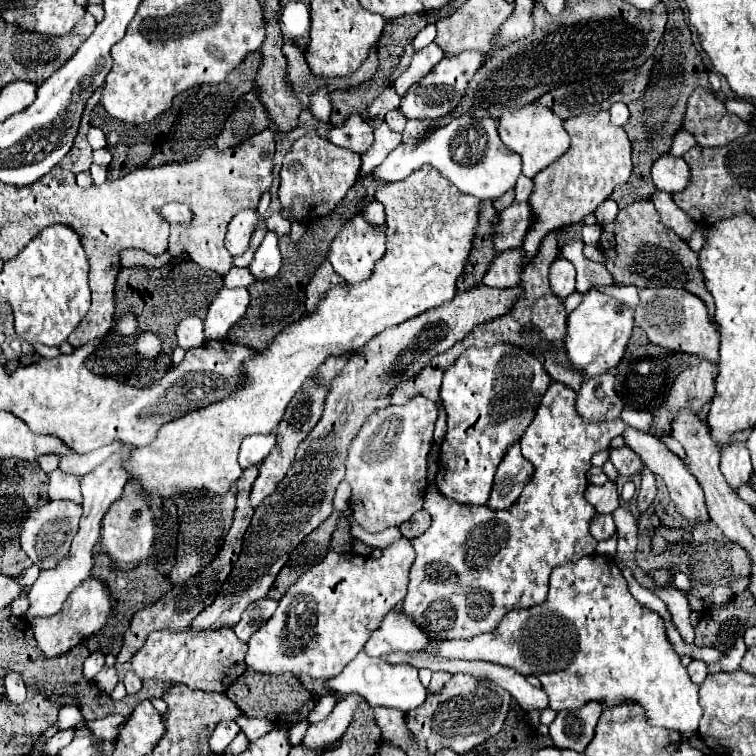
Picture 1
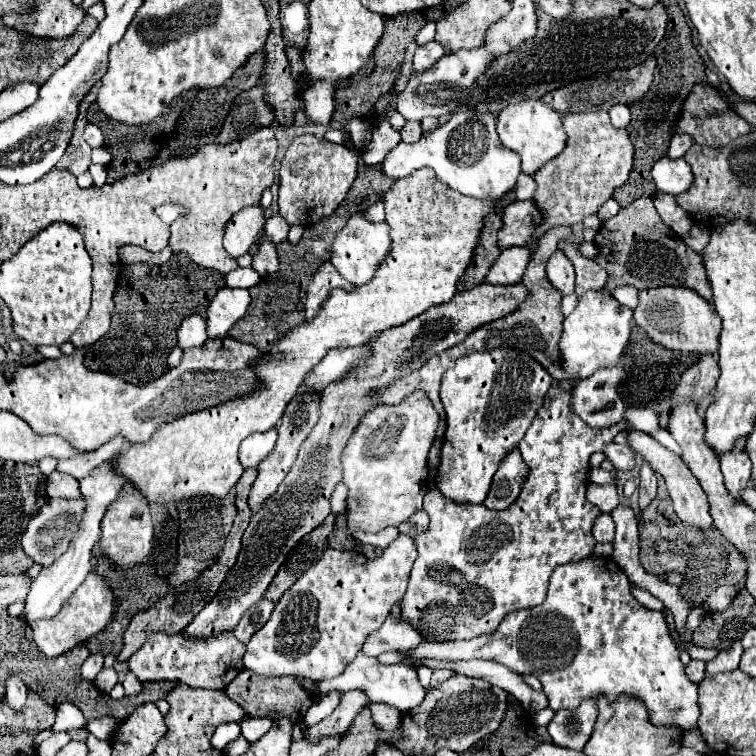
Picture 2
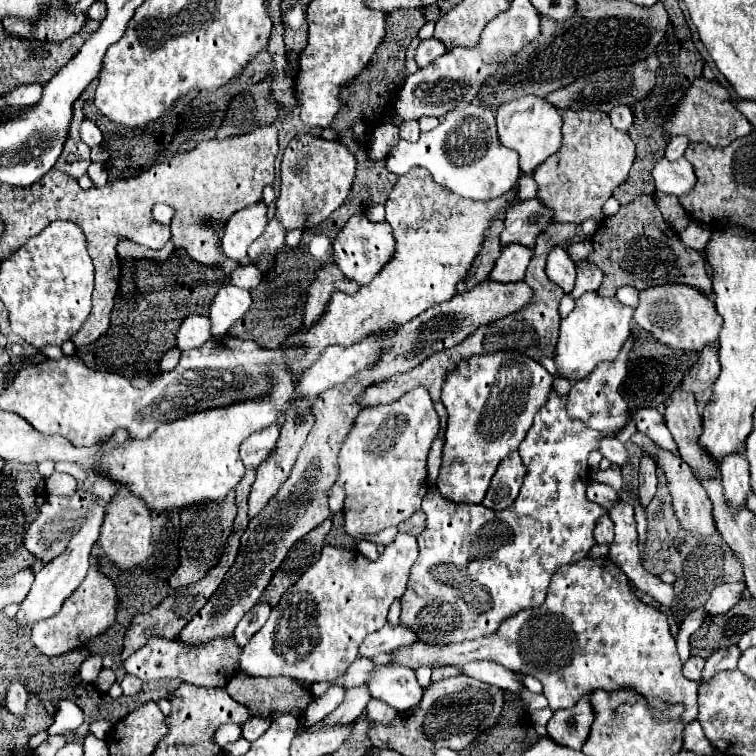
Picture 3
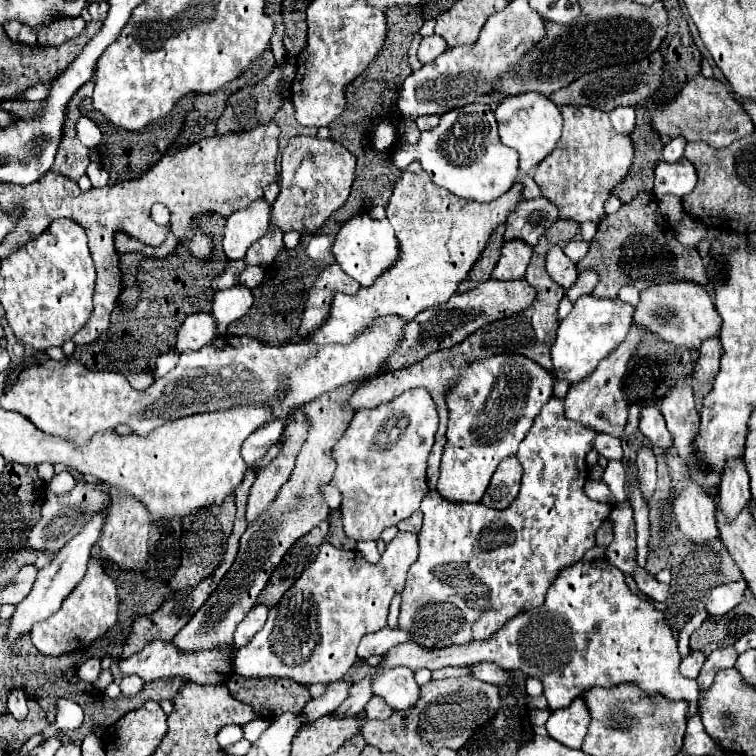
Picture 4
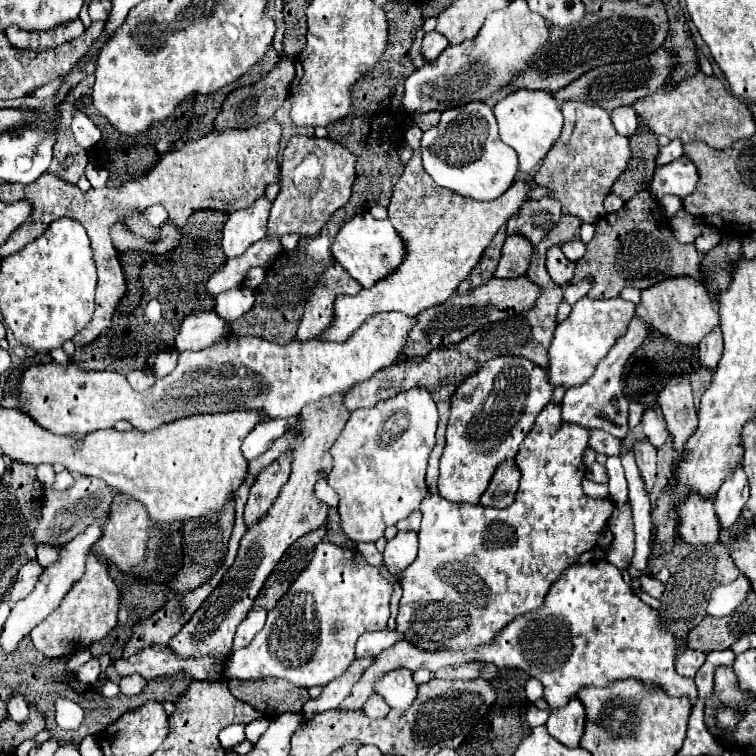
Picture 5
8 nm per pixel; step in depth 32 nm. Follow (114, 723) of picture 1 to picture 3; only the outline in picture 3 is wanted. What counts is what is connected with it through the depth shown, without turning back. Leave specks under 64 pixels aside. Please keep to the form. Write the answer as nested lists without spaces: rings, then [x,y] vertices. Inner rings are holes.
[[[108,720],[94,721],[90,726],[90,732],[98,739],[105,739],[107,734],[112,730],[114,724]]]

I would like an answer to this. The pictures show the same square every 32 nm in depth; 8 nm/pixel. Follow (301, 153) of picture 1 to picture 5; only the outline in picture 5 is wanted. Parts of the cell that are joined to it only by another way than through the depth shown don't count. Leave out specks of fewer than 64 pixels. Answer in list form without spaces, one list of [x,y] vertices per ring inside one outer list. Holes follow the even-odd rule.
[[[292,136],[282,152],[280,194],[272,202],[268,236],[284,236],[290,232],[316,236],[328,218],[348,202],[354,184],[354,164],[356,156],[330,138]]]

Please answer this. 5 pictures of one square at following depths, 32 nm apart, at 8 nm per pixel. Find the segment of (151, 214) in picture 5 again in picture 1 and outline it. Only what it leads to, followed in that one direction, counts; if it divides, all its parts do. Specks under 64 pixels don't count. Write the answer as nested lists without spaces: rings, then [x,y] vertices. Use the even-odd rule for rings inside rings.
[[[172,202],[172,204],[164,206],[162,216],[164,216],[168,222],[172,222],[172,224],[180,222],[182,226],[188,226],[188,224],[192,222],[192,210],[190,210],[186,204],[180,204],[180,202]]]

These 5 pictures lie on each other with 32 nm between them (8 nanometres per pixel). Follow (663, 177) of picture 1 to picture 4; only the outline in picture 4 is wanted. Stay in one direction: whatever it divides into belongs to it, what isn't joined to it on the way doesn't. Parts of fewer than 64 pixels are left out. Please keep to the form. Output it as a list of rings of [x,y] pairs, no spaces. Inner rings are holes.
[[[682,156],[676,162],[658,162],[654,168],[654,196],[660,198],[664,194],[674,194],[678,198],[690,194],[696,186],[696,170],[694,166]]]

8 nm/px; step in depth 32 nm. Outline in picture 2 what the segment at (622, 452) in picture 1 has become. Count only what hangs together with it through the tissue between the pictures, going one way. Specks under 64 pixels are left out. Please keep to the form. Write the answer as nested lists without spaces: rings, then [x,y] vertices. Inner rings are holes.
[[[610,442],[610,444],[606,444],[604,454],[606,454],[606,458],[614,464],[614,468],[616,468],[618,472],[630,472],[630,470],[636,468],[634,452],[632,452],[630,446],[626,446],[626,444],[620,446],[620,444]]]

